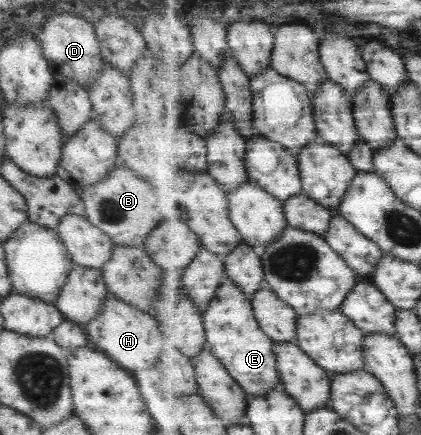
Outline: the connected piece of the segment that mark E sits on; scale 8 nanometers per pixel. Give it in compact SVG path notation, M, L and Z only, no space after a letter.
M225 278L223 286L205 313L205 326L211 351L224 366L228 367L237 382L251 397L283 387L279 358L275 351L275 339L259 323L255 316L252 297L243 291L236 280Z

